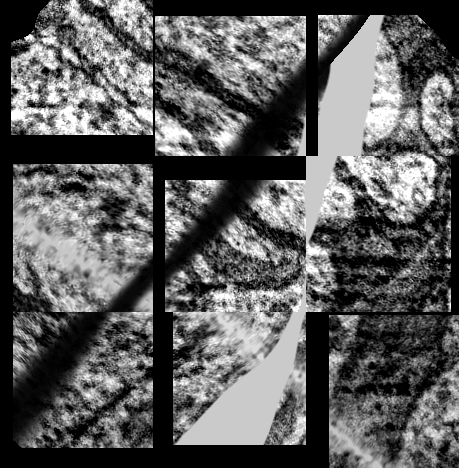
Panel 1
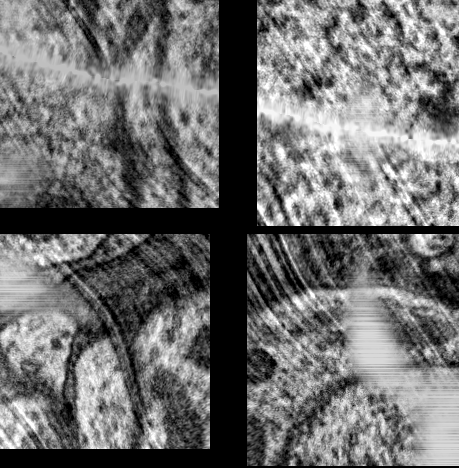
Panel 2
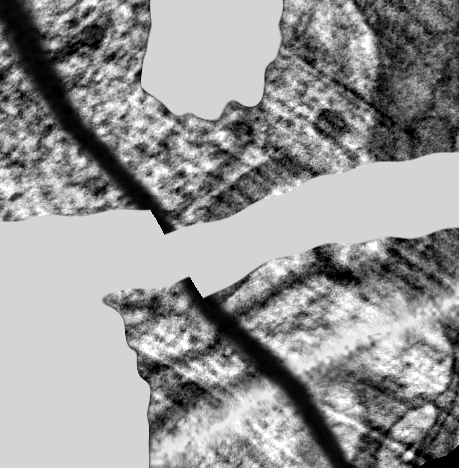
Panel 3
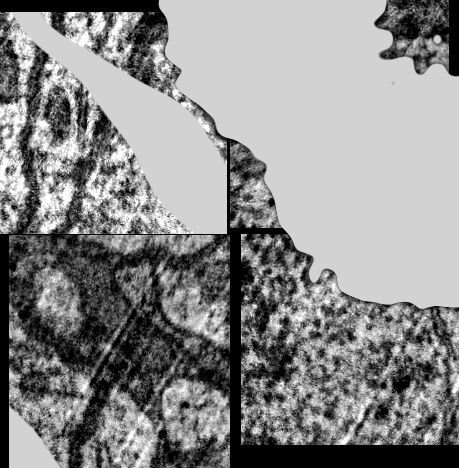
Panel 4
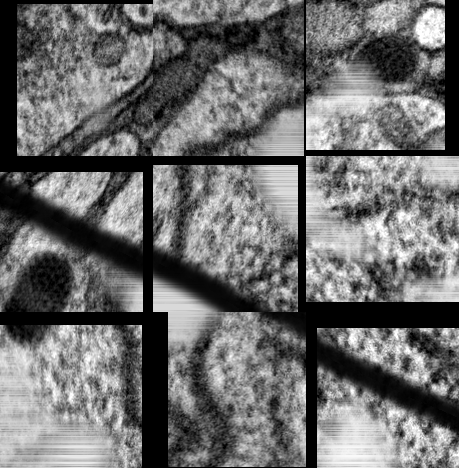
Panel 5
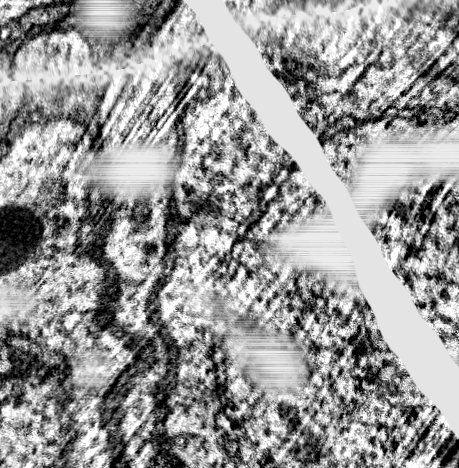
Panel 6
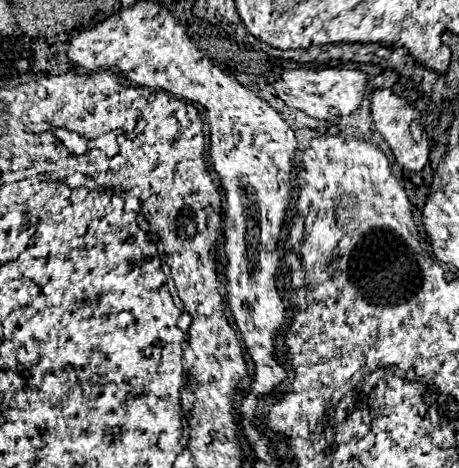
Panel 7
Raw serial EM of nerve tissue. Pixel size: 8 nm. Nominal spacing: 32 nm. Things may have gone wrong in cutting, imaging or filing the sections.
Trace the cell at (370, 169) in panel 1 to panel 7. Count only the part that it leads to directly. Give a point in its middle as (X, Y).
(311, 92)

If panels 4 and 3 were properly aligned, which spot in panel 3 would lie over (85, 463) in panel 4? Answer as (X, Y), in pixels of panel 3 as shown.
(299, 287)

